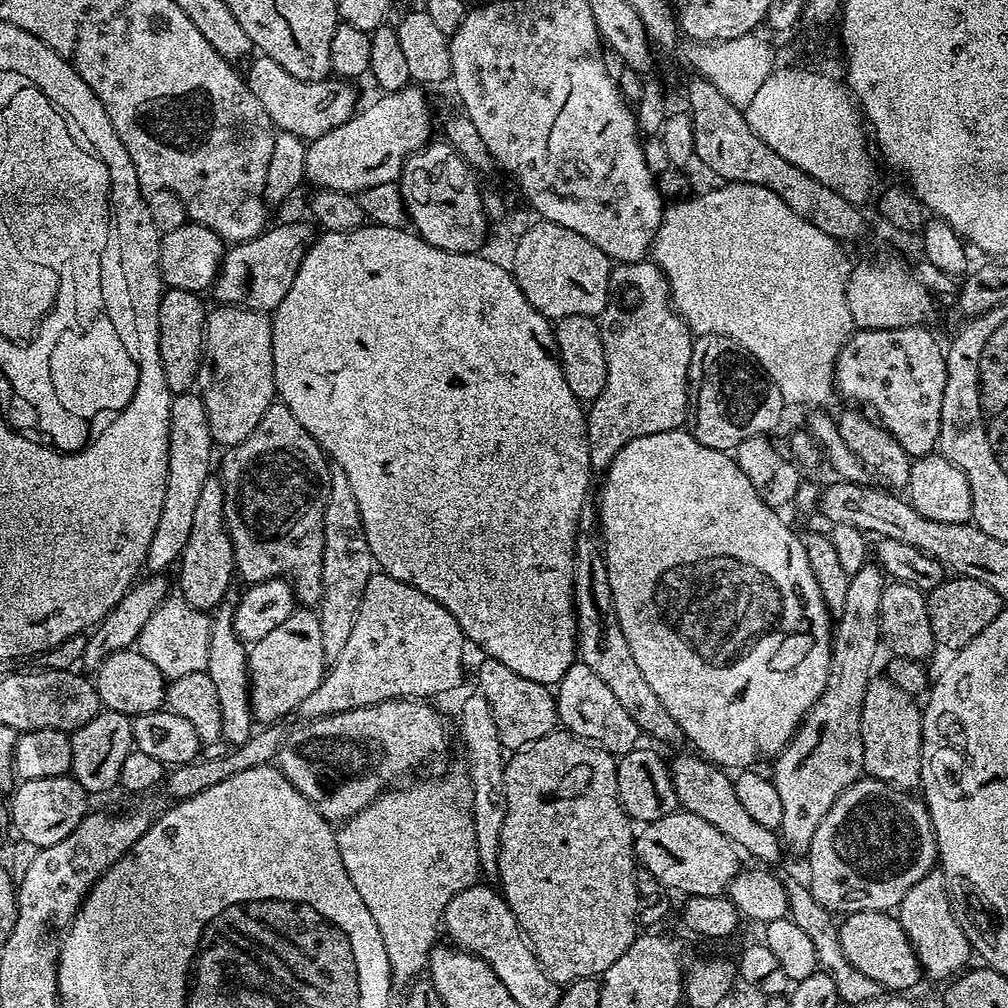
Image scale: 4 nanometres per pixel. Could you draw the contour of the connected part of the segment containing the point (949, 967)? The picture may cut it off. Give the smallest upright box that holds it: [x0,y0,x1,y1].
[898,872,973,982]

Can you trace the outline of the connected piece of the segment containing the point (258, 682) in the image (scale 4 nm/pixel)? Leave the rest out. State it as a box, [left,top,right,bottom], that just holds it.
[248,606,326,726]

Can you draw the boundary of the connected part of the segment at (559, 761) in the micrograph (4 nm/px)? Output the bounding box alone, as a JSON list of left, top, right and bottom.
[498,730,639,986]

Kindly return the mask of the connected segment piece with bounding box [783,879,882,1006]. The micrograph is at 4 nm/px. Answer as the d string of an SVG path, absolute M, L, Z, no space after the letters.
M785 879L784 890L788 895L788 915L787 919L794 922L794 926L799 926L803 932L810 937L810 942L814 946L814 954L818 954L818 965L830 978L834 978L834 986L838 986L838 994L845 1005L852 1004L858 1006L862 1002L870 1002L882 994L881 986L874 982L874 978L860 973L842 954L842 942L840 941L840 929L835 915L822 907L818 898L808 889L807 883L796 880Z

